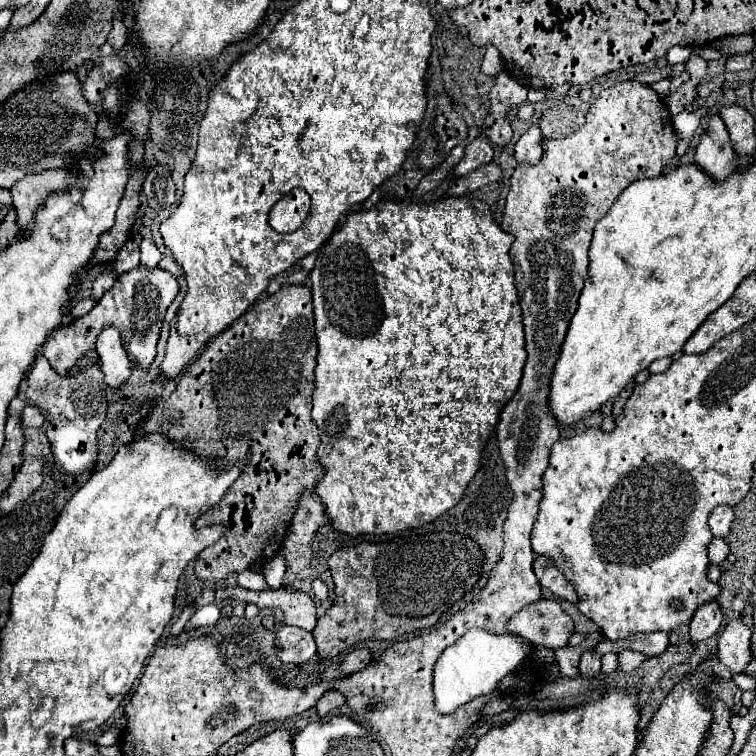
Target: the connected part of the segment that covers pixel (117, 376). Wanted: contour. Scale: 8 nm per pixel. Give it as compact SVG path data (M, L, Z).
M106 327L98 335L96 353L100 357L100 369L106 375L106 385L112 389L120 389L128 381L132 373L132 365L128 353L122 347L120 333L114 327Z

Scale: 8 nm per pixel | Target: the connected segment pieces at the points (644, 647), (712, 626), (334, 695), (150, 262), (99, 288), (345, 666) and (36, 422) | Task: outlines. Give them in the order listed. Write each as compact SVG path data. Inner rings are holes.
M654 631L648 635L630 635L626 639L616 641L615 645L609 640L603 640L596 645L596 653L598 655L606 655L606 653L618 653L620 649L634 649L640 653L646 653L650 657L660 655L662 651L666 651L666 647L670 645L670 637L666 631ZM608 641L609 643L603 643Z
M706 601L702 603L692 621L690 621L690 637L692 641L704 641L708 637L712 637L722 625L722 611L720 611L720 605L718 601Z
M328 691L328 693L326 693L326 695L316 703L318 715L320 715L320 717L326 717L326 715L334 713L342 703L344 703L342 693L338 693L338 691Z
M142 239L140 243L140 263L144 267L156 267L160 261L160 251L152 239Z
M114 271L112 273L104 273L104 275L98 275L98 279L92 285L92 297L98 301L114 285L116 279L118 279L118 275Z
M354 649L354 651L350 651L350 653L342 659L342 663L340 663L340 673L350 675L350 673L354 673L354 671L362 671L370 661L372 661L372 653L370 653L368 649Z
M26 405L20 417L22 417L22 427L40 427L44 423L44 413L32 405Z

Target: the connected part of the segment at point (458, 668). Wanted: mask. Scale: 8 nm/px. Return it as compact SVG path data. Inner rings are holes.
M470 629L462 639L450 645L434 667L434 697L440 713L452 713L460 705L496 689L500 679L524 663L530 643L512 635L492 635L482 629Z

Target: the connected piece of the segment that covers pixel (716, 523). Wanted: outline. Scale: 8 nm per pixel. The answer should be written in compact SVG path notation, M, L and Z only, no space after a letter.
M718 505L710 513L710 519L708 519L712 535L720 537L720 539L724 539L730 533L732 523L734 523L734 509L730 505Z

